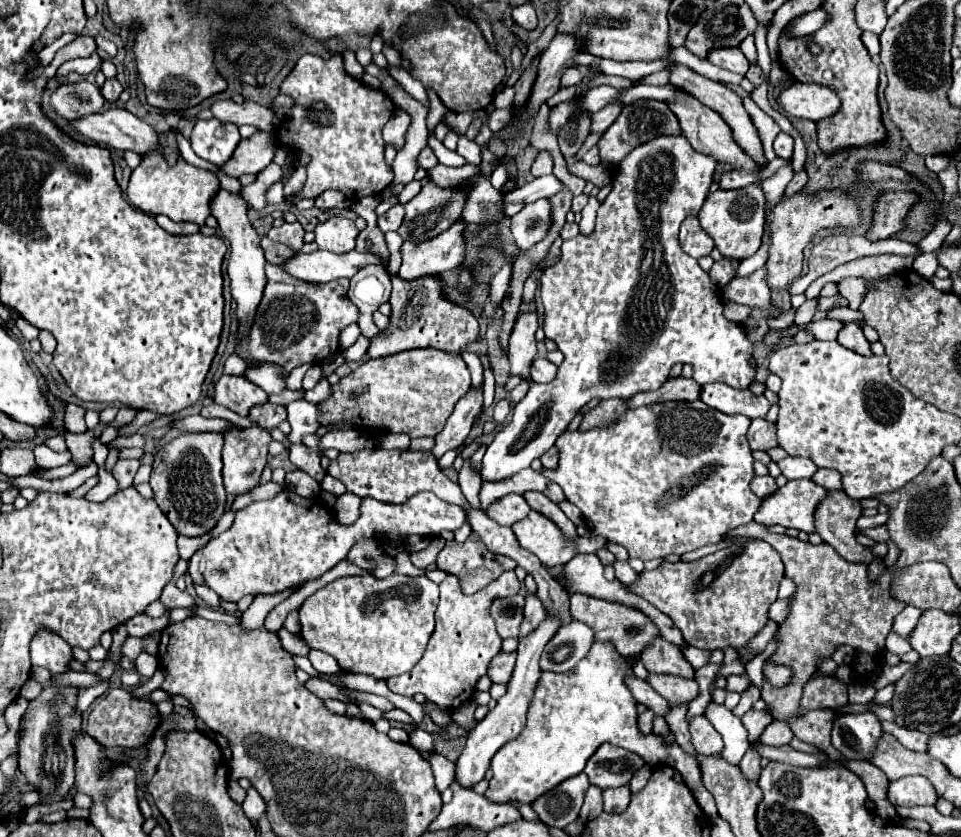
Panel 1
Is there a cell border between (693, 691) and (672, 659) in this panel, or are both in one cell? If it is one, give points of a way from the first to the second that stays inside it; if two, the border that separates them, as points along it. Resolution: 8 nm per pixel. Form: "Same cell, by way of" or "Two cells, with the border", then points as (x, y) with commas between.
Two cells, with the border (649, 674), (674, 675), (678, 678), (685, 678), (690, 680), (695, 678)

